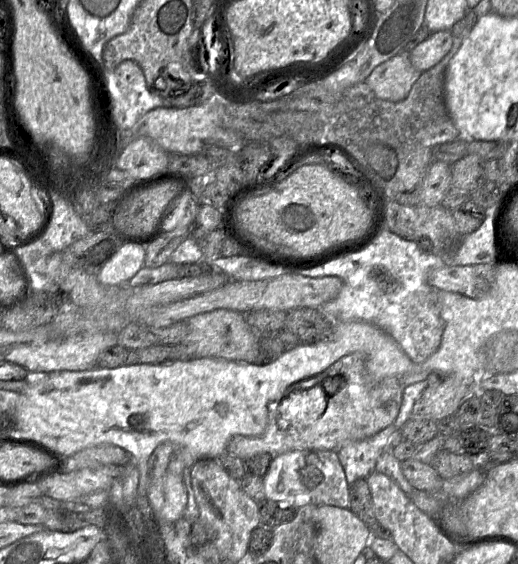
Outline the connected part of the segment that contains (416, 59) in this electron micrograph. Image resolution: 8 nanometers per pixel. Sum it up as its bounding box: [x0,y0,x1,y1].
[410,30,451,72]

